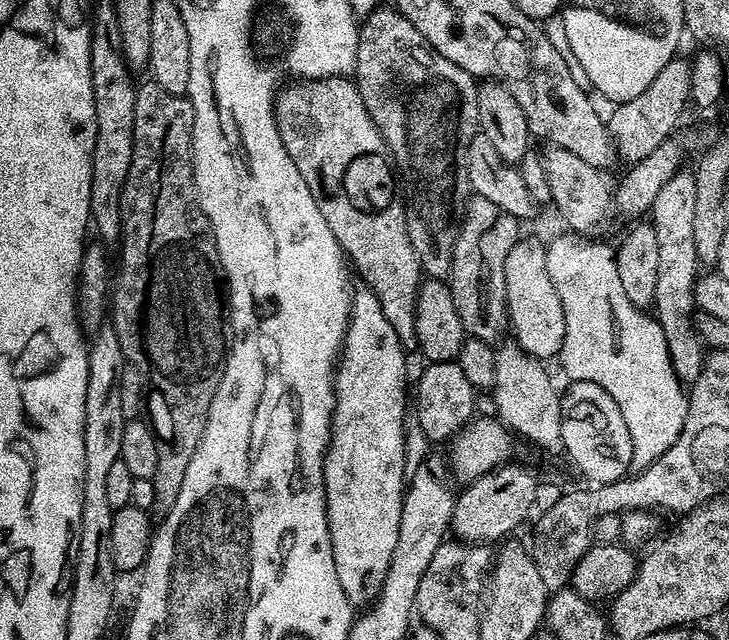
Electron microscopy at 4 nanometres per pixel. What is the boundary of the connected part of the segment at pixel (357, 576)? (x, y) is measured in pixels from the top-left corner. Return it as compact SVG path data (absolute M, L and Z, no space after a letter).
M367 290L357 291L352 298L344 346L334 369L336 405L332 411L332 437L324 454L326 514L334 570L338 570L338 582L342 582L342 590L354 606L371 605L379 596L398 546L406 487L404 419L410 416L410 380L408 384L408 360L404 355L405 346L386 320L376 295Z

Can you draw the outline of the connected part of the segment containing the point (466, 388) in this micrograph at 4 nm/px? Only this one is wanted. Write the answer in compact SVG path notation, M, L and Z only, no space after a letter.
M456 360L429 363L425 368L420 381L417 384L415 381L414 384L414 424L433 445L443 445L451 441L452 437L473 419L477 411L475 408L478 392L472 387L470 378L466 378L466 373Z

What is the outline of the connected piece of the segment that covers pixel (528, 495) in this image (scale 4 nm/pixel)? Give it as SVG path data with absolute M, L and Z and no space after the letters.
M509 462L500 465L499 468L493 468L491 472L487 472L484 476L479 476L473 480L471 484L463 489L455 497L453 506L453 516L450 532L457 540L462 540L466 544L487 544L491 545L492 540L503 541L505 538L511 537L512 532L528 515L533 515L536 506L536 485L538 477L528 468L523 468L517 462Z

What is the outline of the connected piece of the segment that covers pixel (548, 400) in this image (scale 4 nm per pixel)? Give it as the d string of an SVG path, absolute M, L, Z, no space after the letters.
M503 343L495 356L495 387L492 389L497 406L495 413L513 433L522 434L550 454L563 455L560 392L554 388L540 360L525 353L517 343L508 343Z

